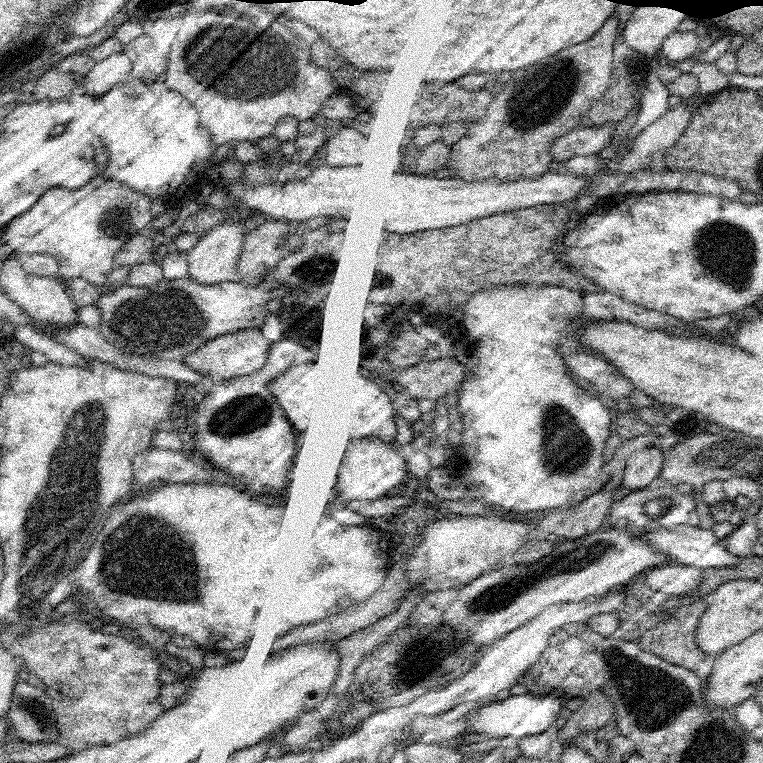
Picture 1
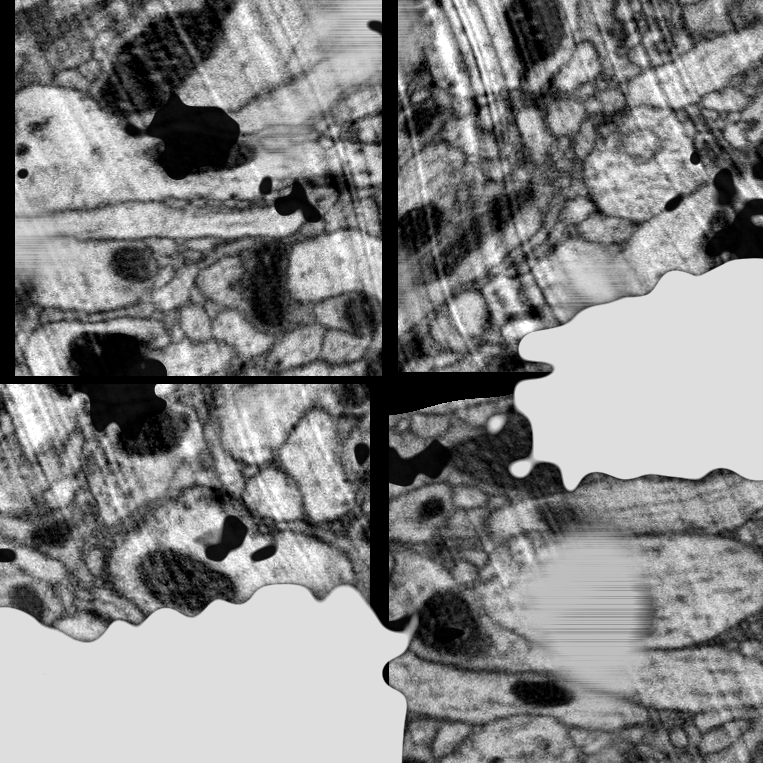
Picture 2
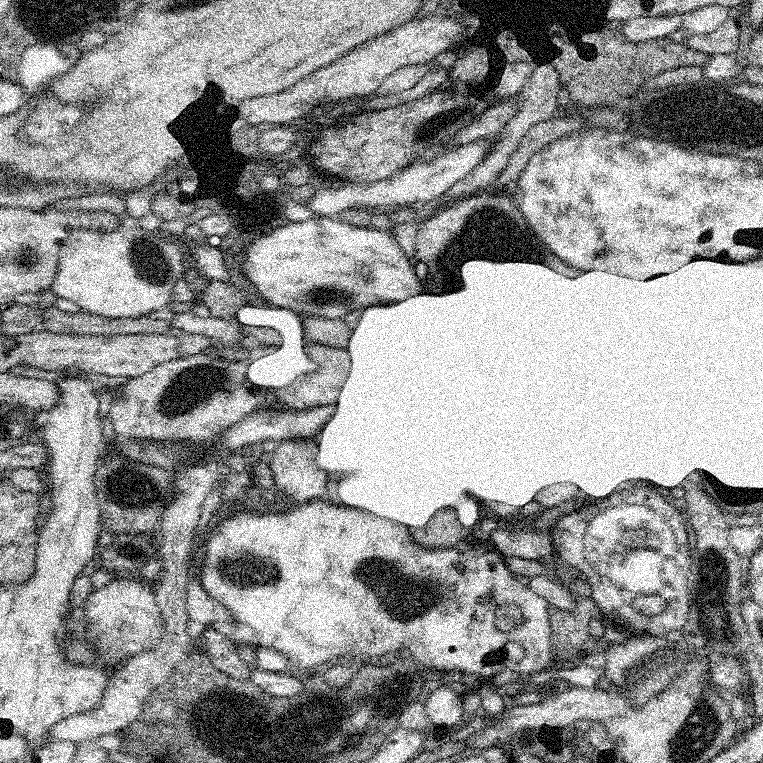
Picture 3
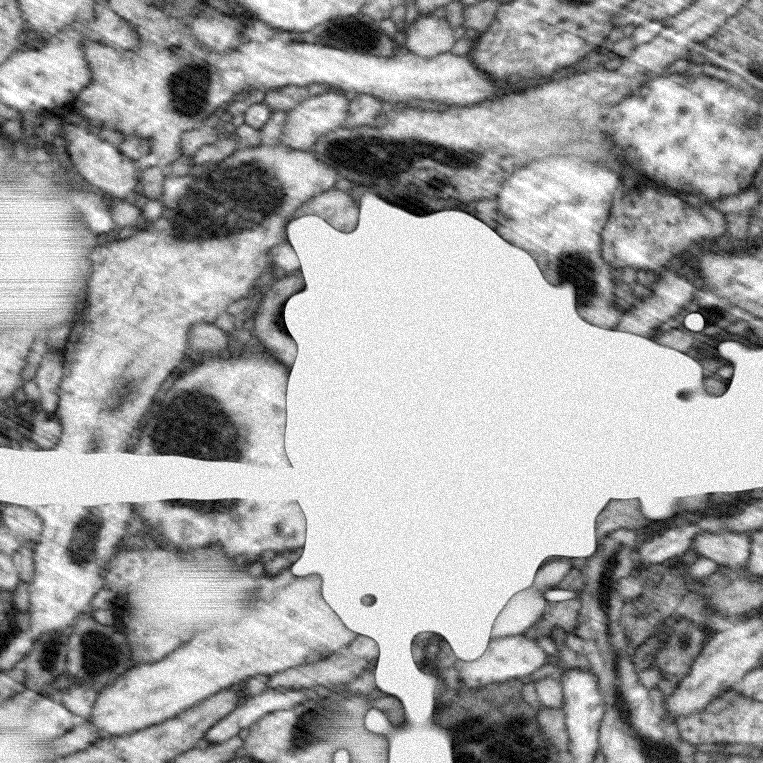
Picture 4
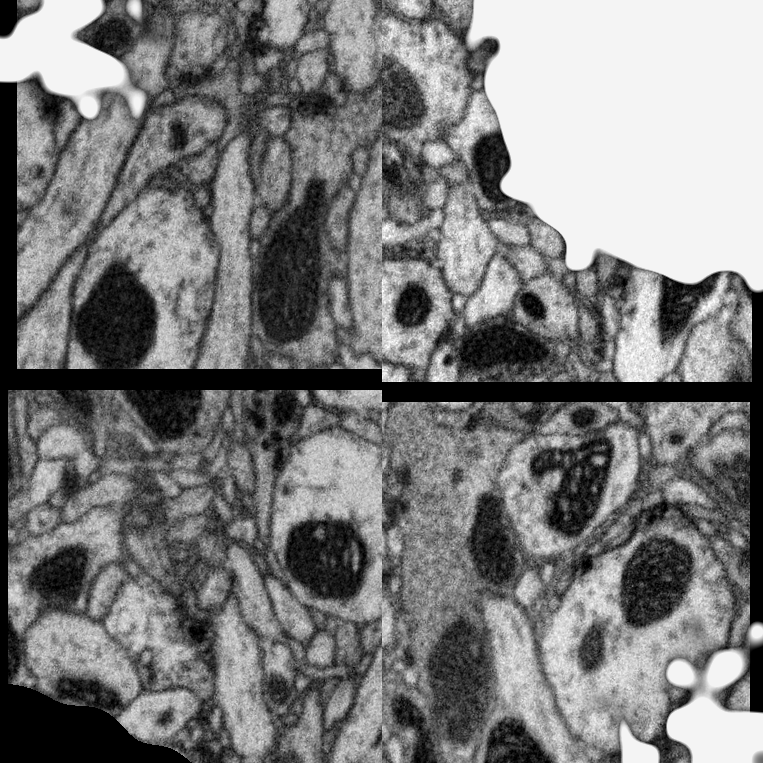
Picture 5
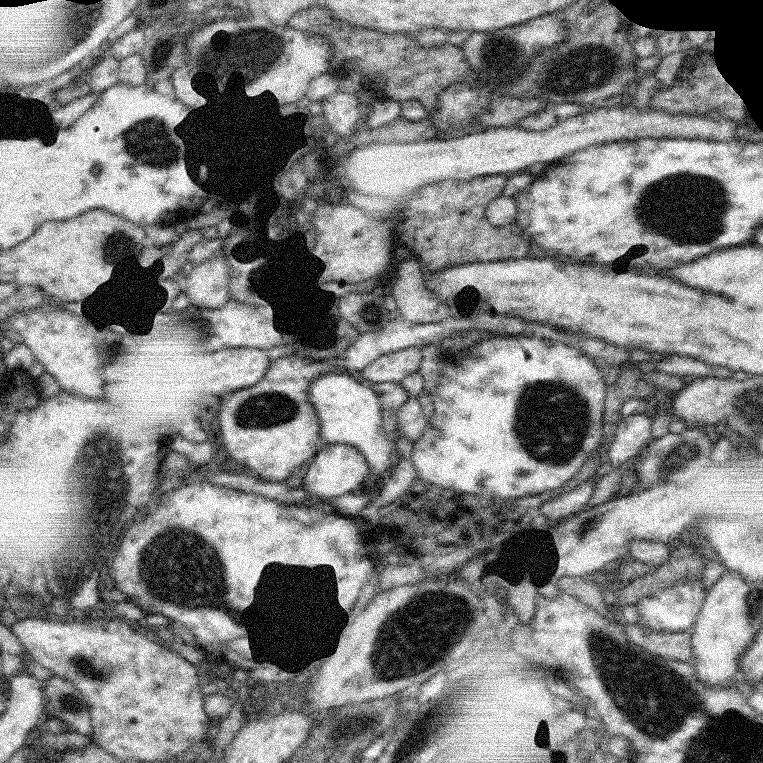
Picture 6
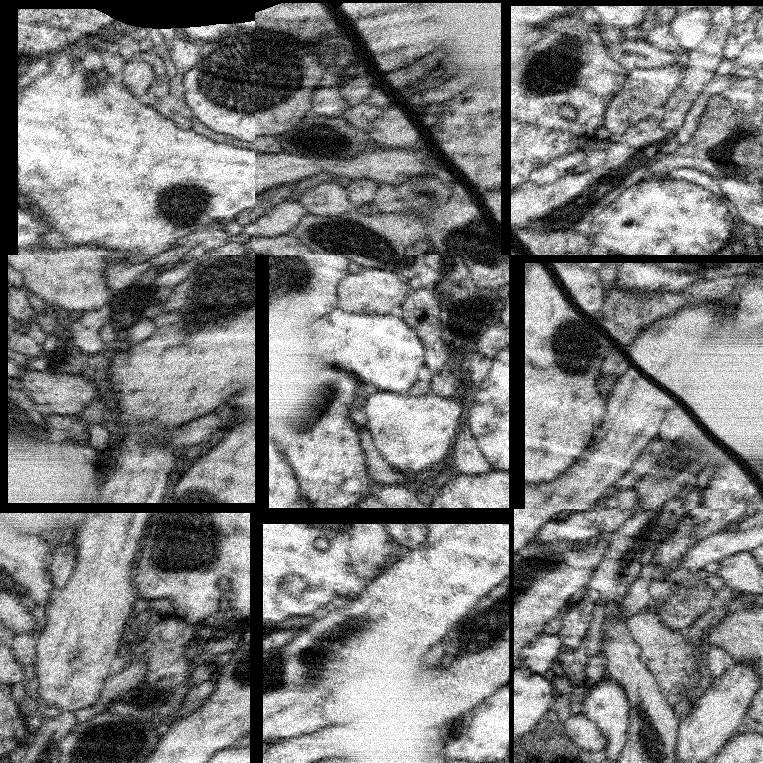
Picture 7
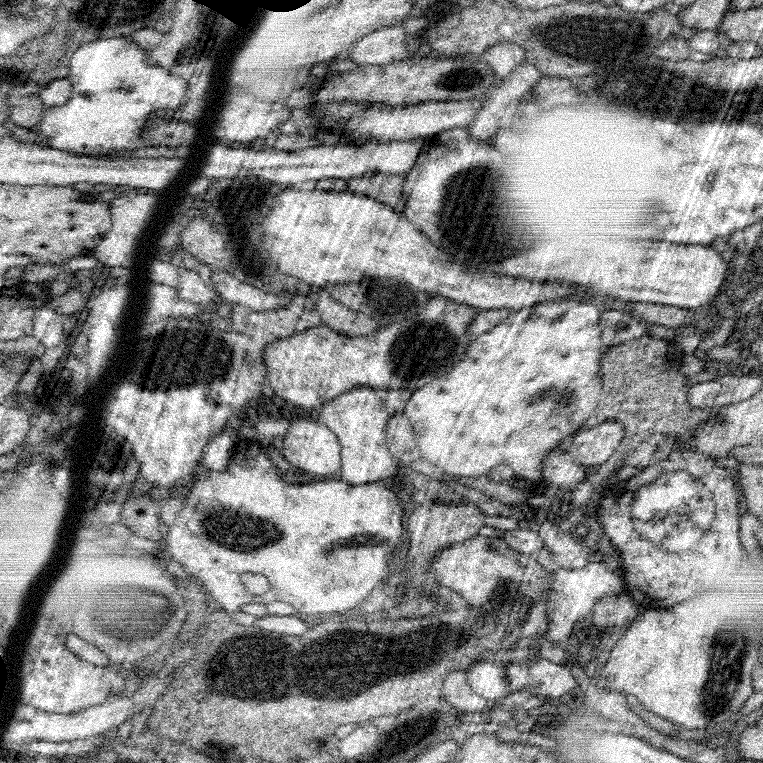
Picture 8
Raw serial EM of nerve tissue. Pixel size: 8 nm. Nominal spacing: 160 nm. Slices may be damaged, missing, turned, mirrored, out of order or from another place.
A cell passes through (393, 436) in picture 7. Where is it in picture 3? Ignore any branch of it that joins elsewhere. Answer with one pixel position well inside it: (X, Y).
(300, 470)

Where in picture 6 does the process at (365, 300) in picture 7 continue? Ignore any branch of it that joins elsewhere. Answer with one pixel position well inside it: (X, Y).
(219, 373)

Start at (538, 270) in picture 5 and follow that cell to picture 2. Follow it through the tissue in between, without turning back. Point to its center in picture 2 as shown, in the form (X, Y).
(193, 319)

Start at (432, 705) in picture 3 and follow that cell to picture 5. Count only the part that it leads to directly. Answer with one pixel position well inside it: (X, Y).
(68, 441)

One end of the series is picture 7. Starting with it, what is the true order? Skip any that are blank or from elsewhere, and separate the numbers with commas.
7, 4, 1, 6, 5, 2, 8, 3

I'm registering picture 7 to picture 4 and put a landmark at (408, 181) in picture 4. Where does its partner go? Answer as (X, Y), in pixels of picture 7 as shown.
(424, 268)

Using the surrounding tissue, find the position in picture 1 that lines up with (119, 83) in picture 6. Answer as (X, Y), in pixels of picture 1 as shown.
(127, 66)

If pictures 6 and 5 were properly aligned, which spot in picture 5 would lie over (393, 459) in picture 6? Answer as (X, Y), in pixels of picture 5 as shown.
(344, 406)

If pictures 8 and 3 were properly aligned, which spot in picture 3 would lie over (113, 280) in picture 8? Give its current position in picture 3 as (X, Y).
(63, 312)

